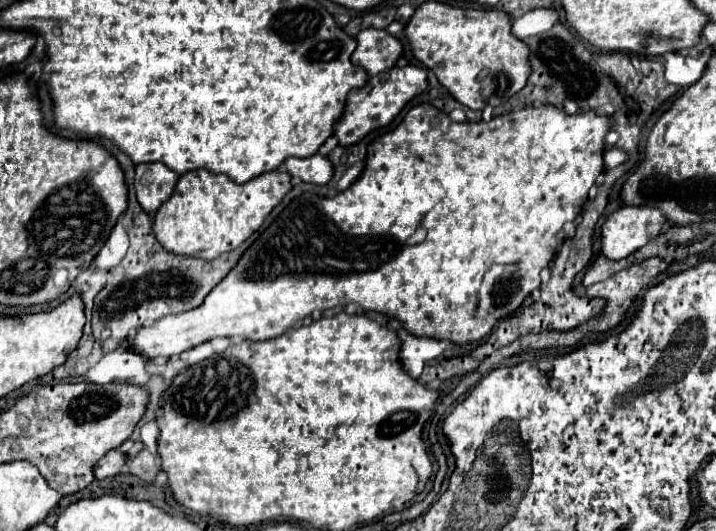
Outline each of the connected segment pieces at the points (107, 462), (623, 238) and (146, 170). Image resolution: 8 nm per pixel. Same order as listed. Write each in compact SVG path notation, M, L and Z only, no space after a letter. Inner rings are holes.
M111 450L109 454L105 454L95 464L95 470L93 472L95 472L95 476L99 480L103 480L103 478L111 478L111 476L121 474L121 470L123 470L125 464L127 464L127 456L123 452L119 452L119 450Z
M625 206L603 224L601 254L621 260L661 234L667 218L655 206Z
M163 162L137 164L135 168L135 190L143 210L155 214L163 202L167 202L177 186L179 174L169 170Z

